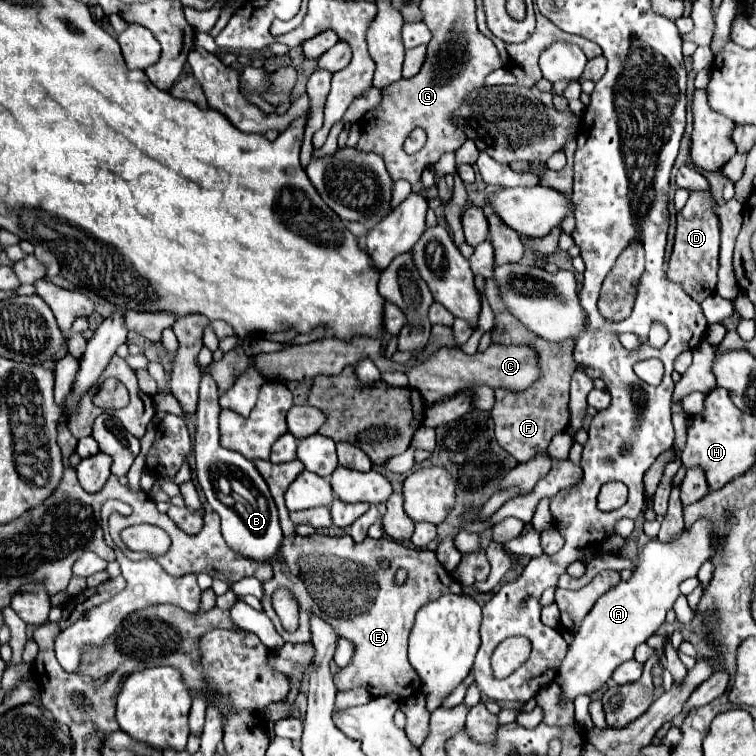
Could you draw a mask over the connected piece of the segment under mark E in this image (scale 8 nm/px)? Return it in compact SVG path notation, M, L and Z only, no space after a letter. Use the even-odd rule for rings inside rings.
M314 532L310 536L284 538L278 552L282 552L282 560L272 566L274 578L262 584L262 608L288 642L310 640L310 612L314 612L330 626L336 626L336 630L342 630L342 638L348 638L354 644L350 664L334 676L338 690L344 692L362 686L372 696L388 696L396 702L420 692L418 674L406 656L414 614L426 606L426 602L432 602L446 592L464 592L464 588L442 568L432 550L406 548L390 538L366 538L356 544L348 534L326 536ZM382 558L388 560L388 568L380 566ZM398 566L408 570L408 580L402 586L394 584L394 572ZM272 586L288 586L298 598L300 626L294 634L282 632L278 618L272 616Z

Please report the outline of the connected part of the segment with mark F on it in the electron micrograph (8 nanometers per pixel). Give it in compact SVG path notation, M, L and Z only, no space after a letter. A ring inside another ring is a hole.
M494 278L486 282L486 292L492 310L496 312L496 324L494 324L494 342L502 344L530 344L540 358L540 368L542 376L536 384L532 384L524 392L508 392L508 390L498 390L496 392L496 406L492 408L492 418L496 420L496 440L498 444L510 452L518 462L528 462L536 454L546 452L552 436L556 432L566 430L566 424L570 420L568 412L568 388L570 388L570 378L576 370L574 362L574 342L564 340L562 344L552 344L548 340L542 340L540 336L534 336L526 328L522 328L520 320L514 320L510 312L506 312L506 306L502 300L498 300L498 284L494 284Z

